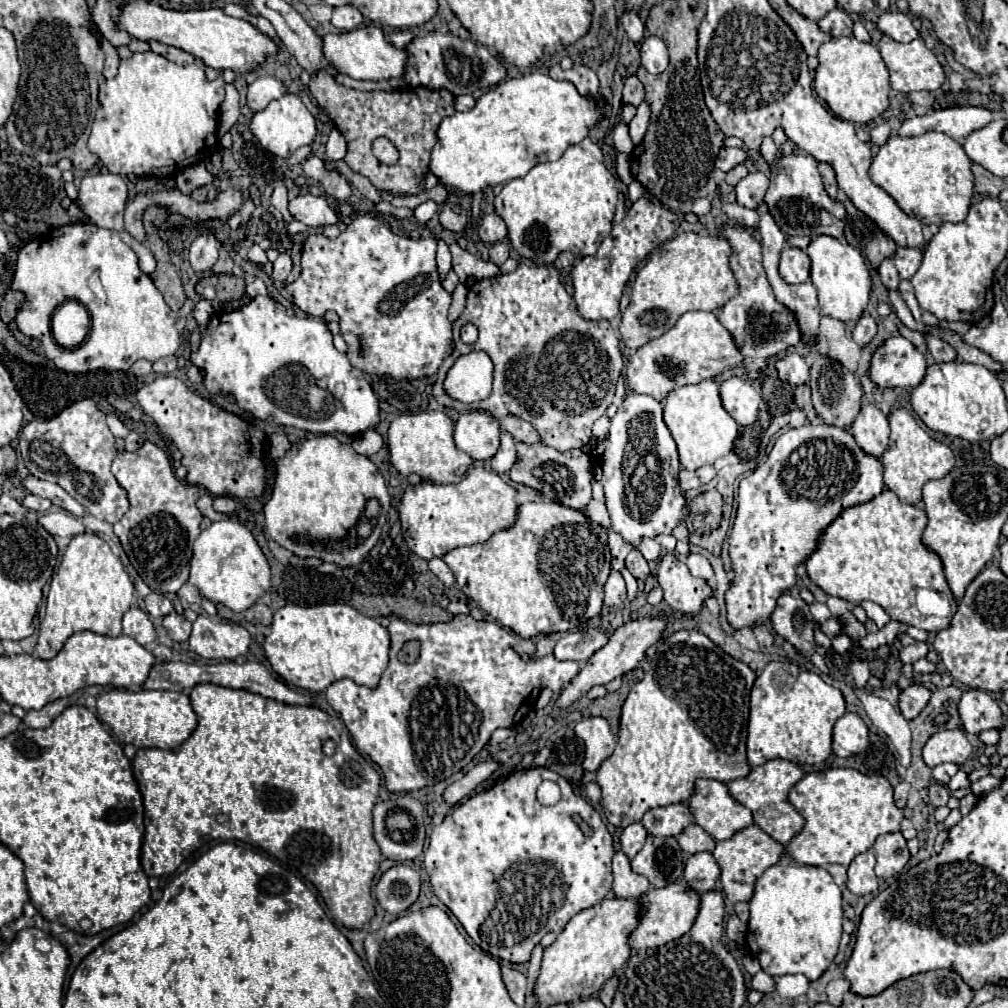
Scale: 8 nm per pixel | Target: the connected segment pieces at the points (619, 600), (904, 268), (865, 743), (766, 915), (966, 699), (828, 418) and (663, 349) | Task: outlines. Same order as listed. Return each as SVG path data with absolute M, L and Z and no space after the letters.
M613 570L607 584L605 584L605 604L607 606L621 606L625 604L627 594L625 594L625 580L621 572Z
M903 246L897 248L895 258L893 258L893 262L899 270L899 276L903 280L909 280L917 272L921 260L923 260L923 250L921 248L903 248Z
M843 714L833 726L833 752L841 758L859 754L869 748L869 728L865 722L853 714Z
M779 862L763 872L763 876L755 882L755 894L749 902L749 930L747 930L747 946L751 954L759 960L761 968L769 976L783 974L805 974L809 980L821 978L821 974L829 968L833 958L837 956L841 942L841 890L833 882L831 874L819 866L799 866L791 862Z
M967 690L957 702L959 718L967 734L979 734L983 730L1001 730L1003 728L1003 712L995 700L983 690Z
M819 356L813 366L811 366L811 380L809 380L809 388L813 394L813 406L817 416L831 426L839 426L839 428L847 428L851 430L851 424L857 416L857 412L861 410L861 398L863 398L863 390L861 384L855 380L855 376L847 370L843 370L837 362L833 362L831 358L823 358Z
M687 312L669 332L633 352L627 366L627 384L633 392L649 394L661 402L673 388L717 378L725 368L743 360L731 332L717 320L715 312Z

